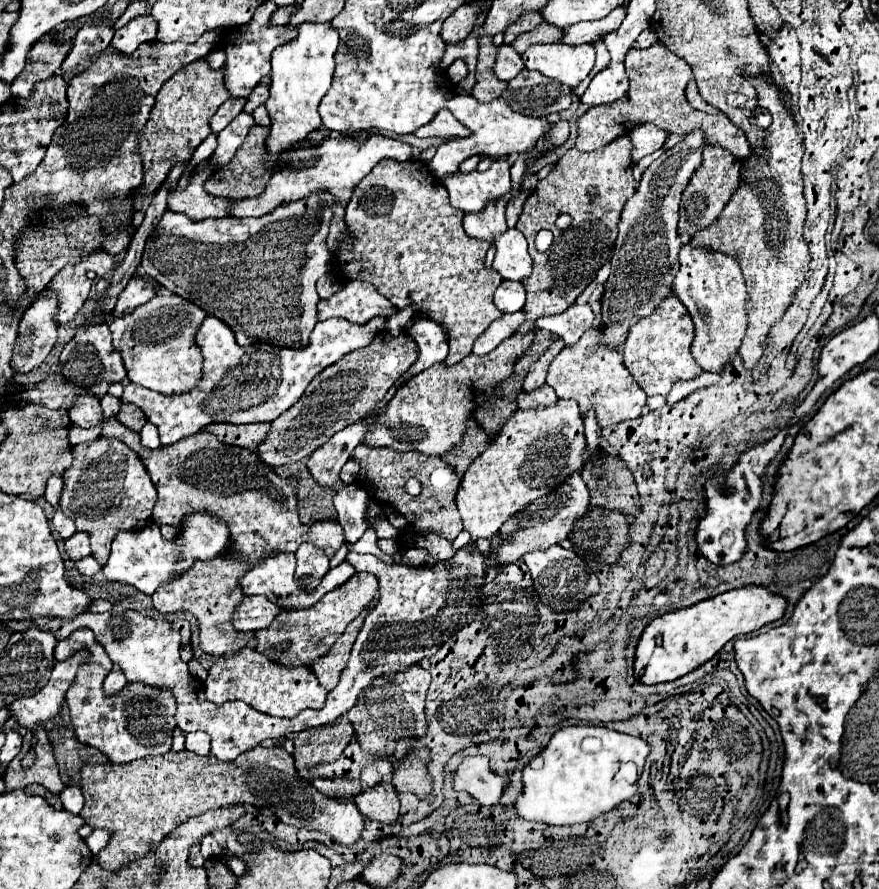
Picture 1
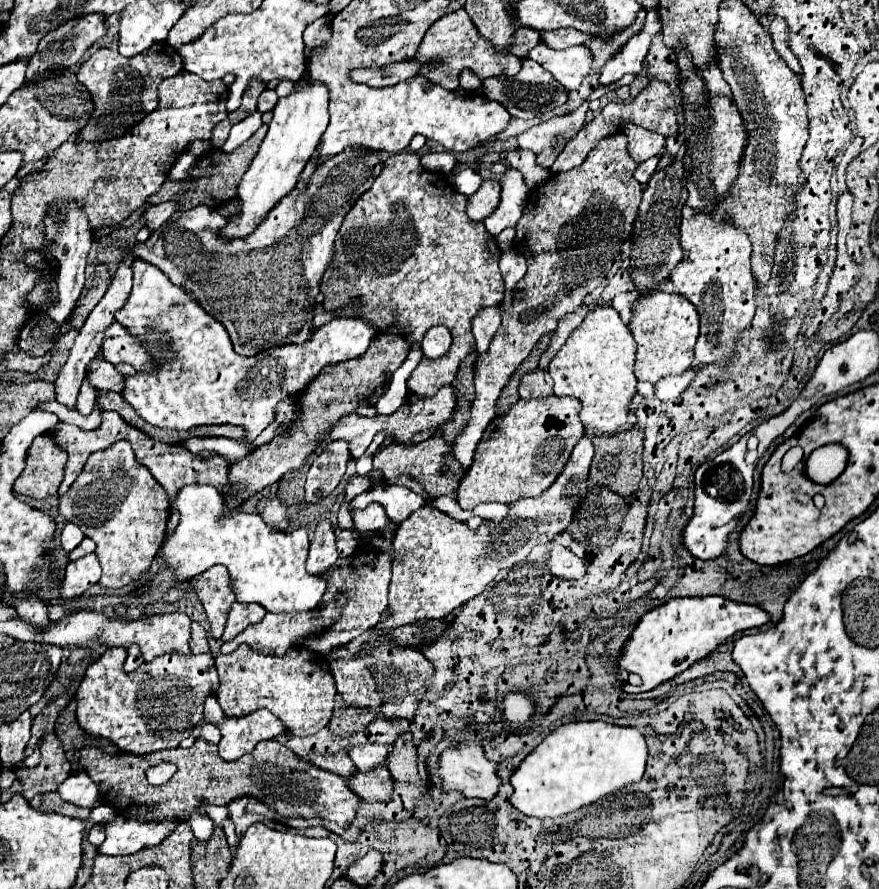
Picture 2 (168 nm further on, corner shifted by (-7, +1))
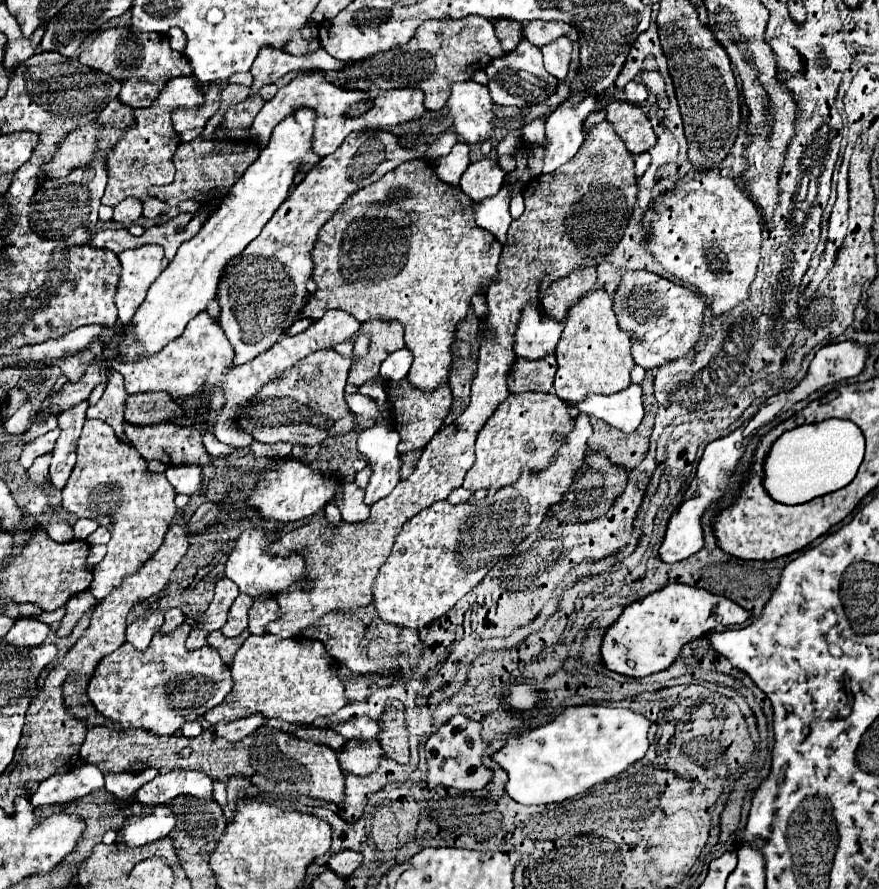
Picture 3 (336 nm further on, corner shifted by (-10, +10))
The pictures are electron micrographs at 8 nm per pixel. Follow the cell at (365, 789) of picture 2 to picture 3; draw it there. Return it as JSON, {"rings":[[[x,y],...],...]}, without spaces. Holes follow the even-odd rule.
{"rings":[[[354,739],[342,745],[338,751],[338,761],[342,771],[354,775],[372,773],[382,759],[382,747],[376,739]]]}

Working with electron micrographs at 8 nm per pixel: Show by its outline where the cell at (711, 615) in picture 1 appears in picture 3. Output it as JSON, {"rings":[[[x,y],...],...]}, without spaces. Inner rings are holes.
{"rings":[[[666,585],[664,589],[630,603],[610,625],[610,629],[606,629],[600,647],[602,663],[614,673],[646,677],[668,669],[678,657],[680,649],[686,643],[698,639],[702,633],[712,631],[718,625],[744,623],[748,617],[750,611],[720,595],[712,595],[690,585]]]}

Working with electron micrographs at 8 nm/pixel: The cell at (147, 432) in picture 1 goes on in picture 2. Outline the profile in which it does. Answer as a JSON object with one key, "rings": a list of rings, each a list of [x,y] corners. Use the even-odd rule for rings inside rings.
{"rings":[[[187,438],[185,442],[179,442],[183,448],[187,448],[193,454],[199,452],[217,452],[221,456],[225,456],[231,464],[241,460],[243,456],[247,456],[247,452],[251,452],[255,446],[247,444],[247,442],[233,442],[229,438]]]}

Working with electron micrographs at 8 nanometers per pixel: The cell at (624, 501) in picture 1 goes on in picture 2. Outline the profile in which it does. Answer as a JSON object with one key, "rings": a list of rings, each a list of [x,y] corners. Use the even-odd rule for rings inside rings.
{"rings":[[[629,428],[625,432],[617,432],[613,436],[593,436],[595,444],[595,456],[591,462],[591,472],[589,480],[599,486],[607,486],[611,492],[623,496],[623,498],[633,498],[633,494],[639,488],[641,480],[641,452],[643,452],[643,434],[637,432],[637,428]]]}

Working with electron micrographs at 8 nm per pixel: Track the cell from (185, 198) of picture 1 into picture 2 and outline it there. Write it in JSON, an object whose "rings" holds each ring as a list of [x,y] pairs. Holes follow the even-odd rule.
{"rings":[[[175,200],[163,202],[159,206],[147,206],[145,220],[147,220],[149,230],[157,230],[159,226],[163,226],[171,218],[171,214],[177,210],[179,210],[179,202],[175,202]]]}

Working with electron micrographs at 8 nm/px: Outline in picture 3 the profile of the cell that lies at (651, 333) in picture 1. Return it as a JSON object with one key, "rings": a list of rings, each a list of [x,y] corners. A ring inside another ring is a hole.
{"rings":[[[626,271],[614,293],[618,327],[632,337],[632,359],[644,369],[656,369],[672,359],[684,357],[696,343],[702,325],[702,299],[682,285],[676,285],[650,271]]]}

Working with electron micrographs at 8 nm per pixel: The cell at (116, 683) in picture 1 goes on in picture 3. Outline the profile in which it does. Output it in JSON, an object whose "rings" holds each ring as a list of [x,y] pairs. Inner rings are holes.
{"rings":[[[154,611],[146,617],[136,619],[126,629],[126,641],[132,643],[138,651],[144,651],[150,645],[152,635],[162,627],[164,623],[164,611]]]}

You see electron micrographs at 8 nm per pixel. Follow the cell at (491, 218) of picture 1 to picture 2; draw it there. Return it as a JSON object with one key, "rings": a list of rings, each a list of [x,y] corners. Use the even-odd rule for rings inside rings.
{"rings":[[[487,178],[483,186],[469,198],[467,204],[467,216],[475,222],[483,222],[497,206],[501,200],[501,184],[497,180]]]}

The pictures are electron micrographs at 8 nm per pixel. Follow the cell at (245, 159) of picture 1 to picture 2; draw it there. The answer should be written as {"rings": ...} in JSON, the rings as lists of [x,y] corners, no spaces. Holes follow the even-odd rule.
{"rings":[[[263,124],[247,142],[243,142],[235,152],[231,154],[225,154],[223,150],[209,150],[205,152],[197,164],[191,168],[189,176],[175,182],[171,178],[167,178],[161,186],[159,192],[155,192],[151,198],[149,198],[149,204],[161,204],[161,202],[167,202],[167,200],[177,200],[181,204],[181,210],[189,210],[193,206],[199,206],[199,204],[205,204],[205,206],[211,206],[213,208],[213,202],[215,206],[221,204],[221,202],[227,202],[227,200],[233,200],[237,196],[237,186],[239,186],[239,180],[243,178],[243,174],[247,172],[251,160],[255,158],[255,152],[259,150],[263,138],[267,134],[267,124]]]}

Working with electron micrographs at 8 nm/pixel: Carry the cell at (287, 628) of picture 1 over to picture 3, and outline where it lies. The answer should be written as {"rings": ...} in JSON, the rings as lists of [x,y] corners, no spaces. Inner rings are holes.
{"rings":[[[258,597],[254,599],[254,607],[250,607],[250,627],[248,631],[254,635],[262,635],[266,633],[266,625],[270,621],[274,621],[280,615],[278,611],[278,603],[274,597]]]}

